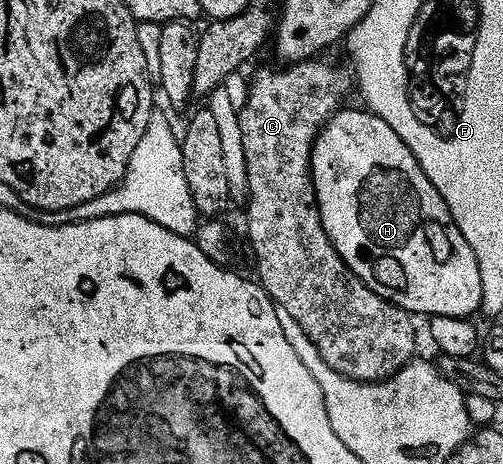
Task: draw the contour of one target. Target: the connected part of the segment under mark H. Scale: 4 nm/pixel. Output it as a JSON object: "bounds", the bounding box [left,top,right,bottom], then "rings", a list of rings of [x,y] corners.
{"bounds":[311,108,483,319],"rings":[[[366,108],[340,109],[319,133],[311,157],[312,178],[316,186],[321,220],[341,260],[377,296],[400,306],[412,316],[457,317],[470,319],[483,305],[481,268],[469,240],[461,236],[461,228],[449,212],[449,204],[437,192],[433,180],[425,176],[425,168],[409,152],[405,140],[385,124],[383,118]]]}

